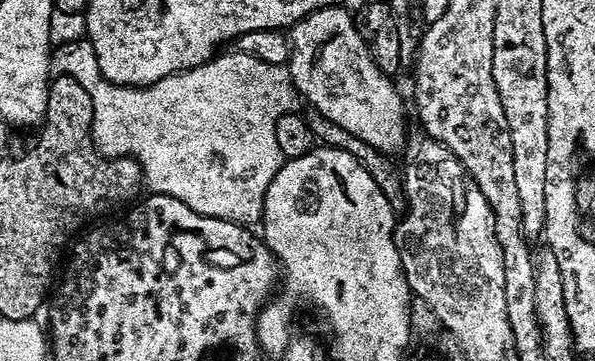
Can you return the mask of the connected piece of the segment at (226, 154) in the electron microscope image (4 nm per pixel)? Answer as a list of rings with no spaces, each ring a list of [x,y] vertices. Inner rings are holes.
[[[83,37],[81,39],[74,39],[70,43],[57,44],[53,48],[52,71],[55,76],[67,75],[68,77],[75,78],[80,83],[81,88],[91,97],[91,135],[94,138],[94,148],[101,155],[107,155],[109,159],[128,155],[131,159],[137,161],[142,166],[142,178],[145,186],[147,188],[150,187],[149,190],[155,195],[176,197],[180,201],[184,201],[184,205],[188,205],[188,209],[192,209],[201,215],[216,217],[217,219],[227,219],[233,223],[243,225],[254,225],[262,218],[264,197],[268,193],[268,185],[272,185],[272,177],[276,177],[276,173],[284,162],[280,153],[280,145],[276,142],[276,121],[284,114],[294,113],[299,110],[300,96],[297,88],[294,87],[293,81],[290,79],[290,72],[286,67],[272,65],[268,61],[260,61],[260,57],[252,57],[248,53],[237,49],[230,50],[227,55],[225,53],[215,55],[214,58],[209,59],[204,65],[164,77],[160,81],[156,81],[151,87],[125,87],[124,85],[116,85],[112,81],[108,81],[104,77],[104,73],[100,73],[100,61],[96,61],[96,49],[92,49],[90,40]]]

